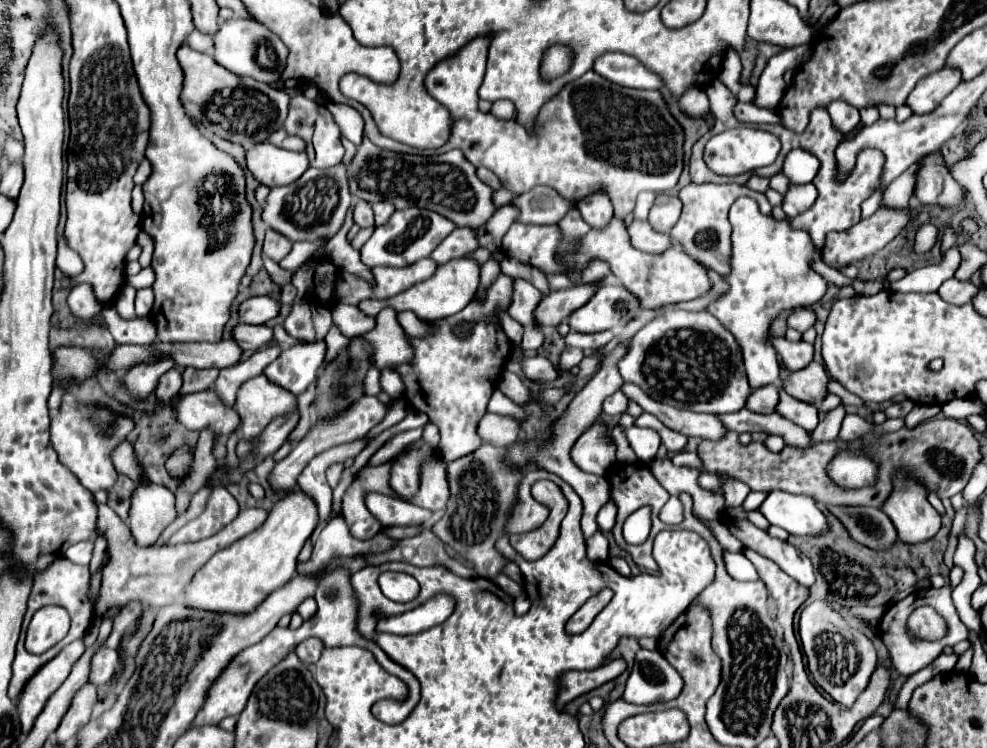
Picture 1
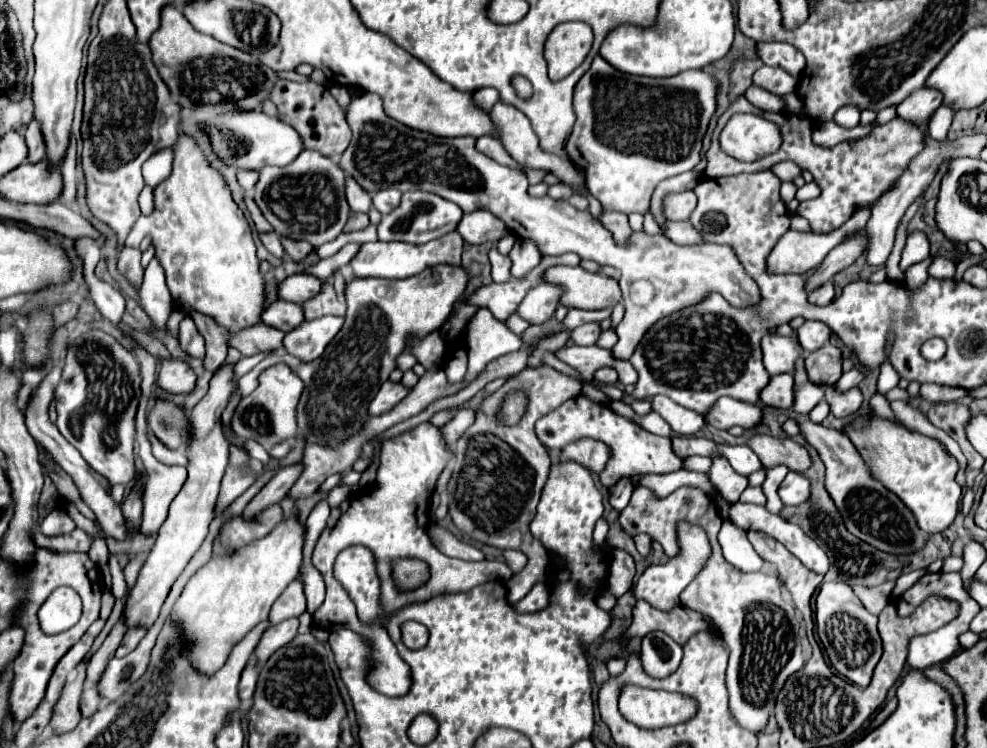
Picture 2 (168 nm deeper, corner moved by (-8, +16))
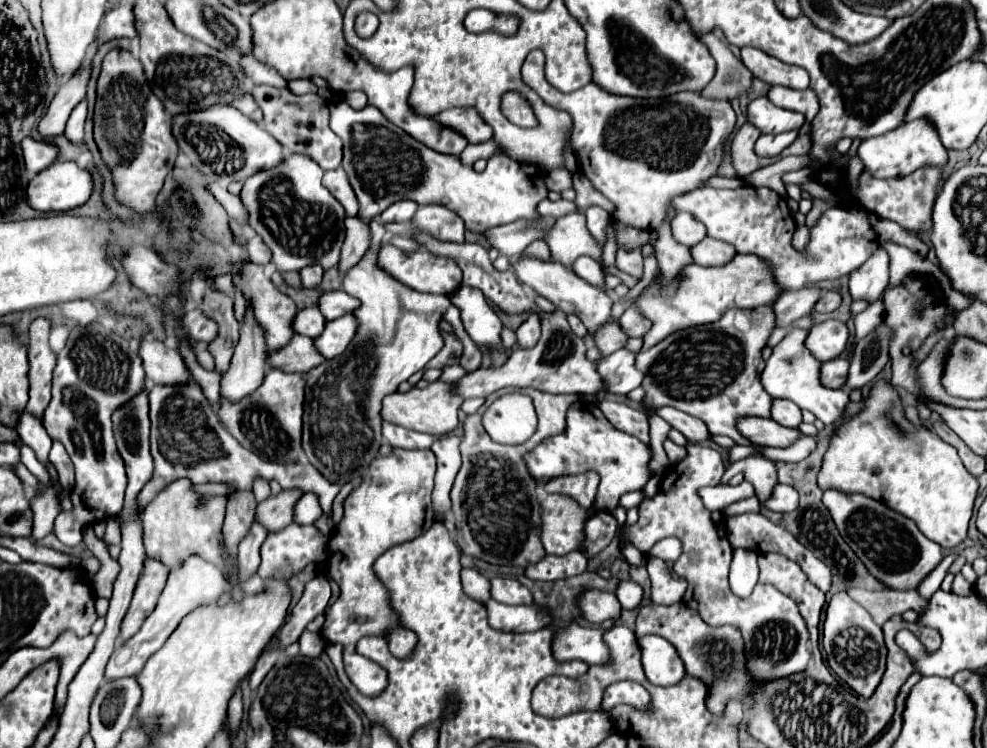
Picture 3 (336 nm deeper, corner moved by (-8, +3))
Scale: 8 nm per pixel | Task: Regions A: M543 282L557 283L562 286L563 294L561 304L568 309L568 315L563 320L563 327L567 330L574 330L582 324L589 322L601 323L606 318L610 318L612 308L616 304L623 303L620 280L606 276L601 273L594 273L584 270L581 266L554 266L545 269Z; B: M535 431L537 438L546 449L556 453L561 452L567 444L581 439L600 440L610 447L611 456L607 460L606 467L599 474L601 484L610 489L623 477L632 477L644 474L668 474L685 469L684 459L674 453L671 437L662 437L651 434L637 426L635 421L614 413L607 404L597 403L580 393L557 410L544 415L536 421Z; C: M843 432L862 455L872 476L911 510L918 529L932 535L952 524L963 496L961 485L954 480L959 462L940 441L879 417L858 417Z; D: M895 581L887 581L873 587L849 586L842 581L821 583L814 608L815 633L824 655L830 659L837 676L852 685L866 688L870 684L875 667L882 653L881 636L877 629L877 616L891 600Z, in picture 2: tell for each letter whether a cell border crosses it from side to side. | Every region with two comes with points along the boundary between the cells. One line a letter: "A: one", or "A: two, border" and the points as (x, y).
A: two, border (568, 309), (571, 307), (586, 310), (605, 307), (611, 309)
B: one
C: one
D: two, border (853, 587), (852, 591), (859, 602), (873, 615)

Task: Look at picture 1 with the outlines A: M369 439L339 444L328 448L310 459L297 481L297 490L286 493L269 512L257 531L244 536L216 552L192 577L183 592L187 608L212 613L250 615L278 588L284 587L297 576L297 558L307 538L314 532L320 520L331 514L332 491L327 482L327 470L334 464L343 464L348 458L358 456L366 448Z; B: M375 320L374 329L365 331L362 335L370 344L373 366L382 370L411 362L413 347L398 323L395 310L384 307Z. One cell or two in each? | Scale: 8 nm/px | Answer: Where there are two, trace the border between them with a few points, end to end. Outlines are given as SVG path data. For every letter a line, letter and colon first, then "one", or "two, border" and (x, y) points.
A: two, border (297, 488), (303, 491), (315, 503), (318, 513)
B: one

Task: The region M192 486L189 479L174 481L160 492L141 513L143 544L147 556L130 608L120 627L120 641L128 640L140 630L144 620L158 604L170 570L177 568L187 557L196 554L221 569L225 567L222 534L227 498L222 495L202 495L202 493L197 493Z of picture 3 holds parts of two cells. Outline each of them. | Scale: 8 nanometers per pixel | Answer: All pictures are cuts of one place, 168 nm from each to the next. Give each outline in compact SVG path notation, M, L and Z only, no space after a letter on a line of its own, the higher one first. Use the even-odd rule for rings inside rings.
M189 479L174 481L143 510L140 518L146 555L161 561L171 570L177 568L192 554L203 557L205 561L224 569L222 534L227 498L222 495L202 495L192 486Z
M146 556L130 608L120 627L120 641L126 641L136 634L144 620L151 614L151 610L155 609L167 583L170 570L171 568L163 565L161 561Z

